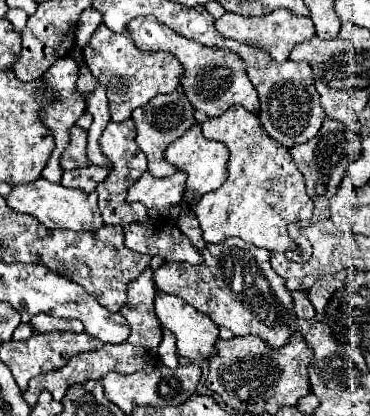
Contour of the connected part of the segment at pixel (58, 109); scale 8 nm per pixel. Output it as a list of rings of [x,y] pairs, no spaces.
[[[59,58],[59,62],[55,62],[55,64],[51,66],[51,70],[47,70],[47,74],[43,76],[45,86],[47,86],[49,90],[53,90],[53,94],[55,94],[55,98],[51,98],[53,110],[43,110],[43,112],[41,112],[41,114],[43,114],[43,124],[51,130],[53,138],[55,138],[55,150],[51,152],[51,158],[49,158],[47,166],[45,166],[45,168],[43,168],[43,172],[41,172],[41,176],[43,176],[45,180],[49,180],[49,182],[59,182],[59,180],[61,180],[63,170],[61,170],[61,166],[59,166],[59,158],[61,158],[63,150],[67,148],[69,128],[71,128],[71,126],[75,126],[77,118],[85,112],[85,102],[83,102],[83,100],[81,100],[81,96],[75,92],[77,72],[79,72],[79,68],[77,68],[75,60],[71,60],[71,58]]]

